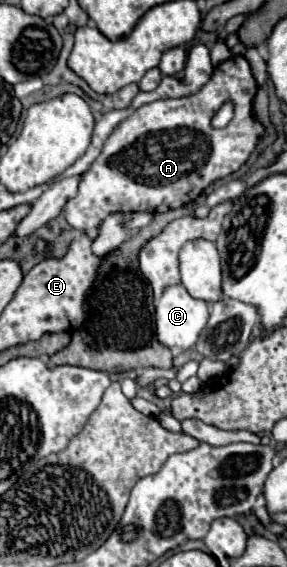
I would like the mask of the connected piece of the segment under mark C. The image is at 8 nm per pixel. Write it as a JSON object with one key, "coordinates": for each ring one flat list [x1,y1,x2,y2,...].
{"coordinates":[[182,284,168,286,156,304,156,336,168,348,194,348,206,322,208,304,194,300]]}

